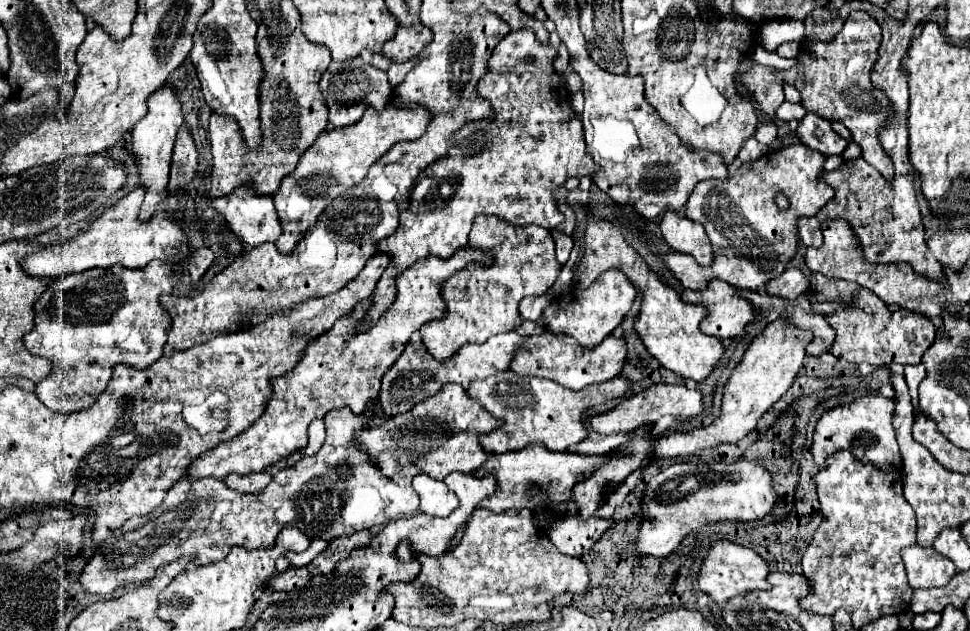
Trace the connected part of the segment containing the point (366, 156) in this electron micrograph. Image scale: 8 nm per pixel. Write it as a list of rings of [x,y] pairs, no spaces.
[[[391,97],[383,111],[375,111],[373,107],[369,107],[361,121],[347,127],[329,129],[319,135],[311,149],[307,149],[307,153],[303,153],[303,157],[299,159],[297,169],[281,181],[279,191],[273,195],[273,203],[283,225],[283,233],[275,241],[279,251],[289,253],[305,235],[309,225],[315,225],[317,217],[333,201],[333,197],[327,195],[331,181],[345,181],[345,191],[349,191],[367,177],[369,167],[377,159],[381,159],[395,143],[417,141],[427,131],[429,121],[431,111],[425,105],[409,105],[407,109],[403,109],[397,107],[395,97]]]

